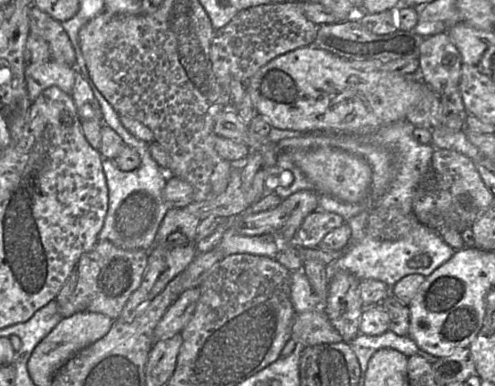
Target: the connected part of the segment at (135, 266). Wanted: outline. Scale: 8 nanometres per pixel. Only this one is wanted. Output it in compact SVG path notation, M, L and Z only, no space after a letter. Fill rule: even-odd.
M98 240L91 250L79 259L77 283L69 300L59 306L58 311L63 318L79 312L94 312L116 320L131 295L141 284L148 262L146 250L124 250L110 241Z

